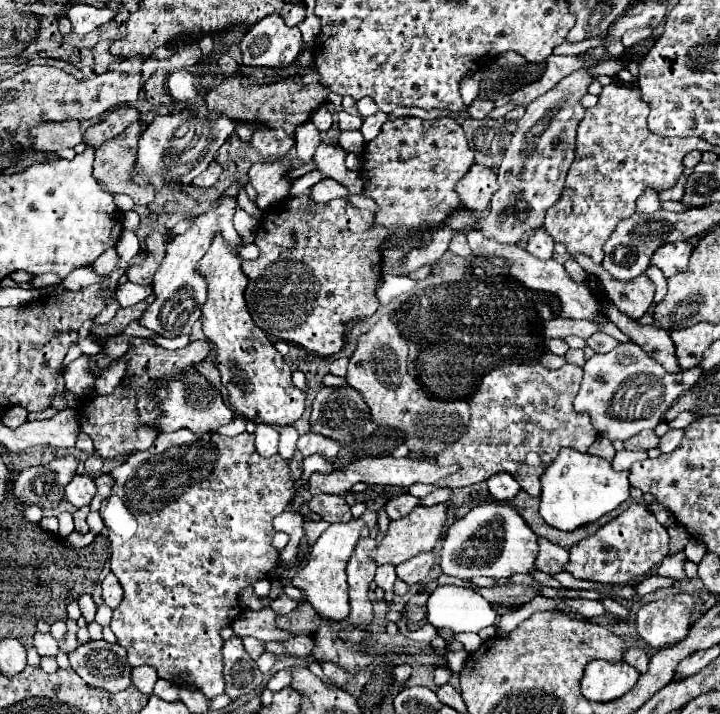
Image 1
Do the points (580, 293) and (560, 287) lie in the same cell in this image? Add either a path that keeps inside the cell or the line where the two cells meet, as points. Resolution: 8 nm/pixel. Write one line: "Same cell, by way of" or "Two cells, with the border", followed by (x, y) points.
Same cell, by way of (570, 293)

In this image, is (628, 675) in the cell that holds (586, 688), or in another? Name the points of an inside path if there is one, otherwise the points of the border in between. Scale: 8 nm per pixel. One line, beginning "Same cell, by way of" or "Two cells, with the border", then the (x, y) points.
Same cell, by way of (604, 677)

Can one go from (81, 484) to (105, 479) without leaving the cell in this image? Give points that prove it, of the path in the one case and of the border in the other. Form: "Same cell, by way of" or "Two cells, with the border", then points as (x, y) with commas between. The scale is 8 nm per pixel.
Two cells, with the border (90, 505), (91, 500), (93, 500), (96, 494), (96, 484), (94, 481), (94, 476)

